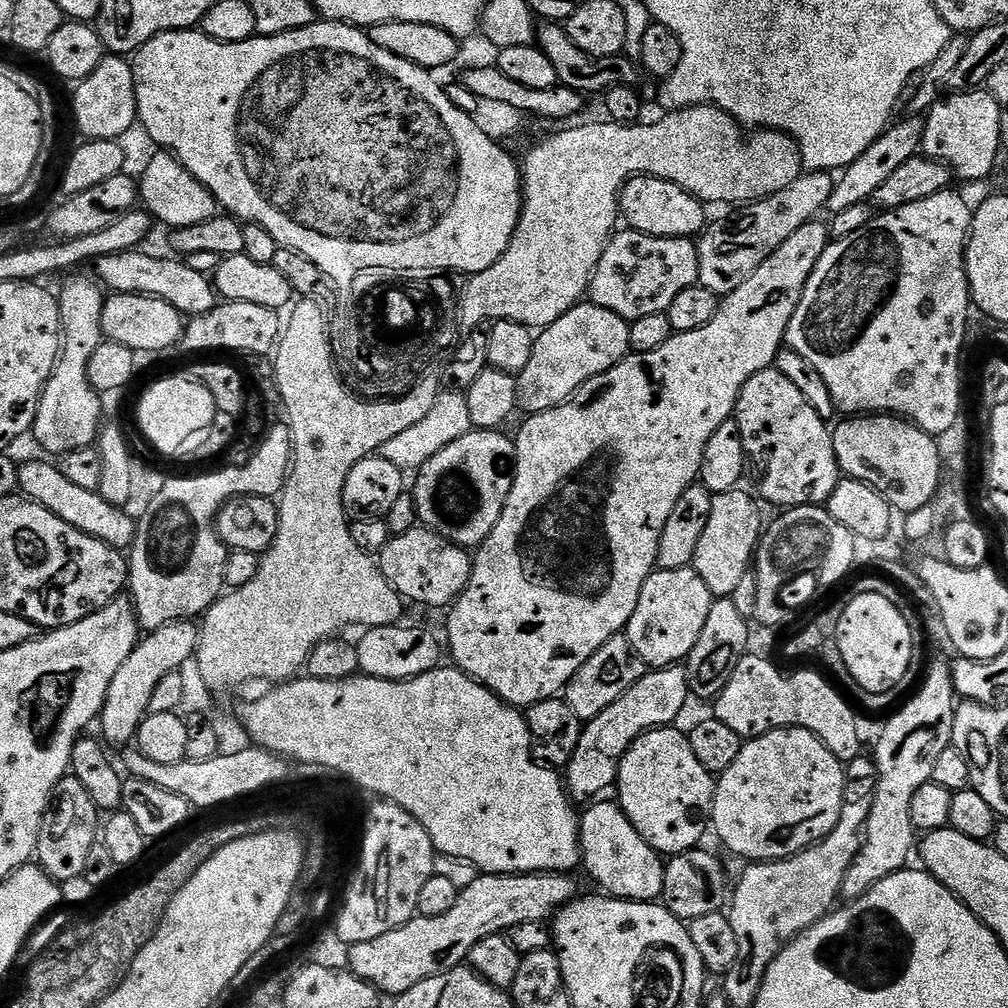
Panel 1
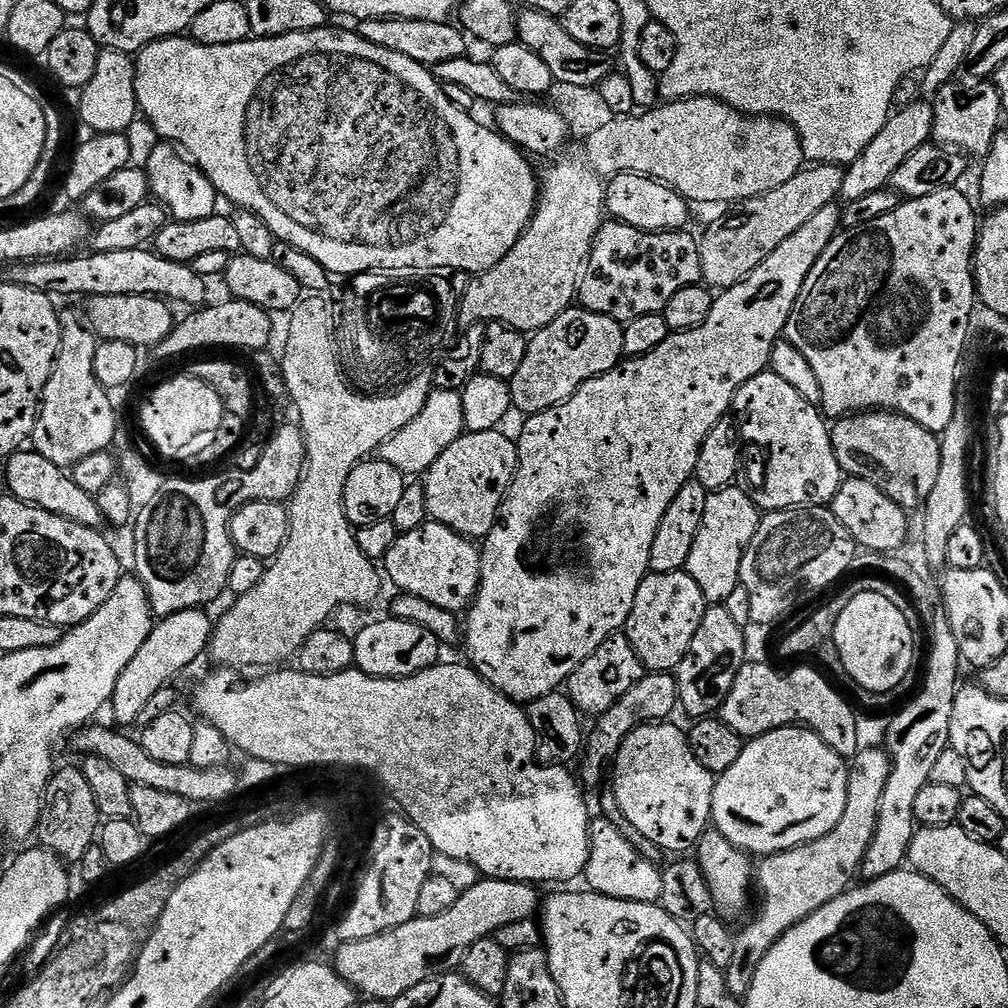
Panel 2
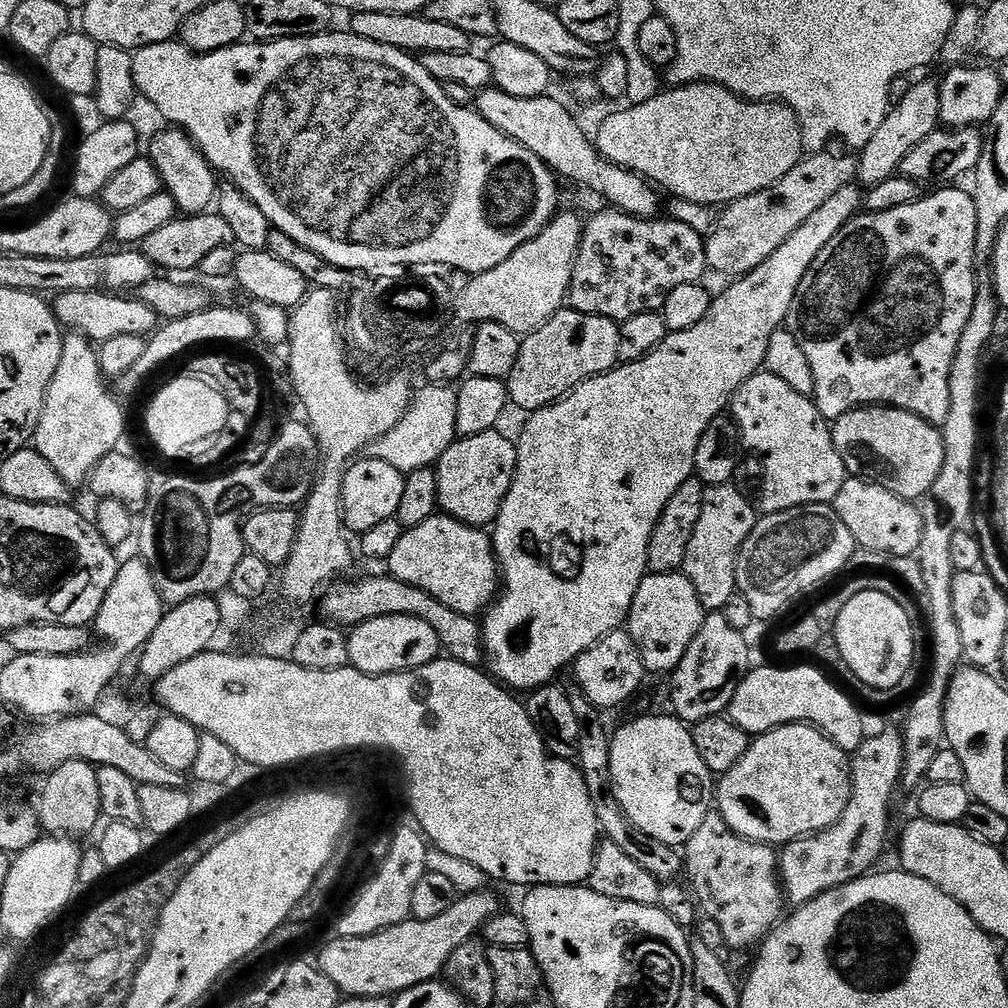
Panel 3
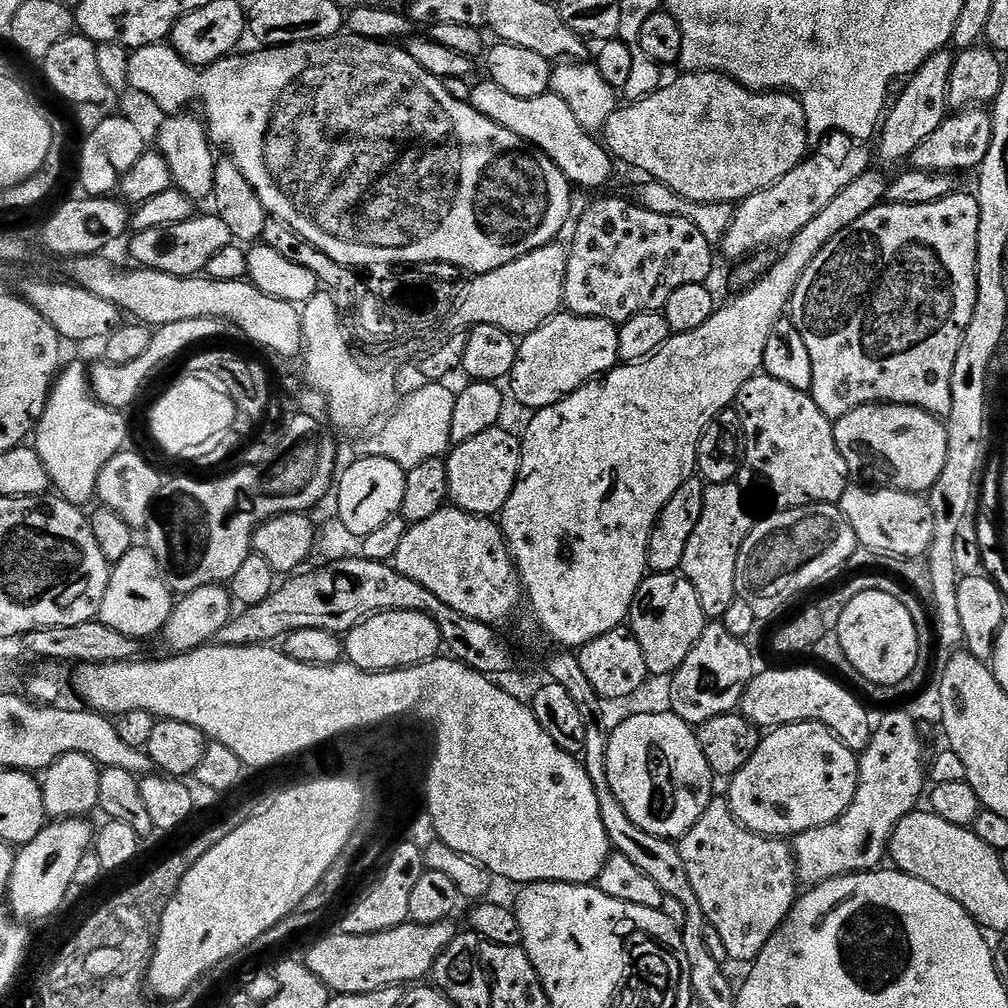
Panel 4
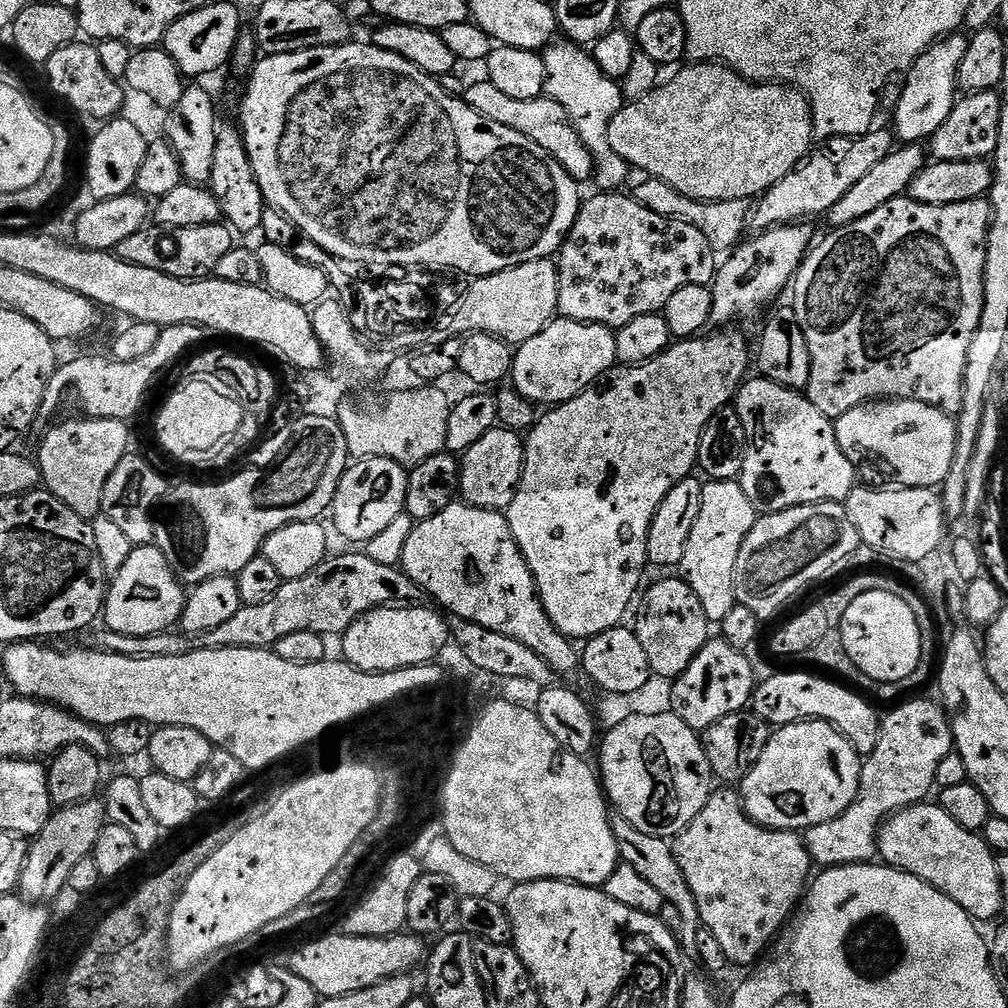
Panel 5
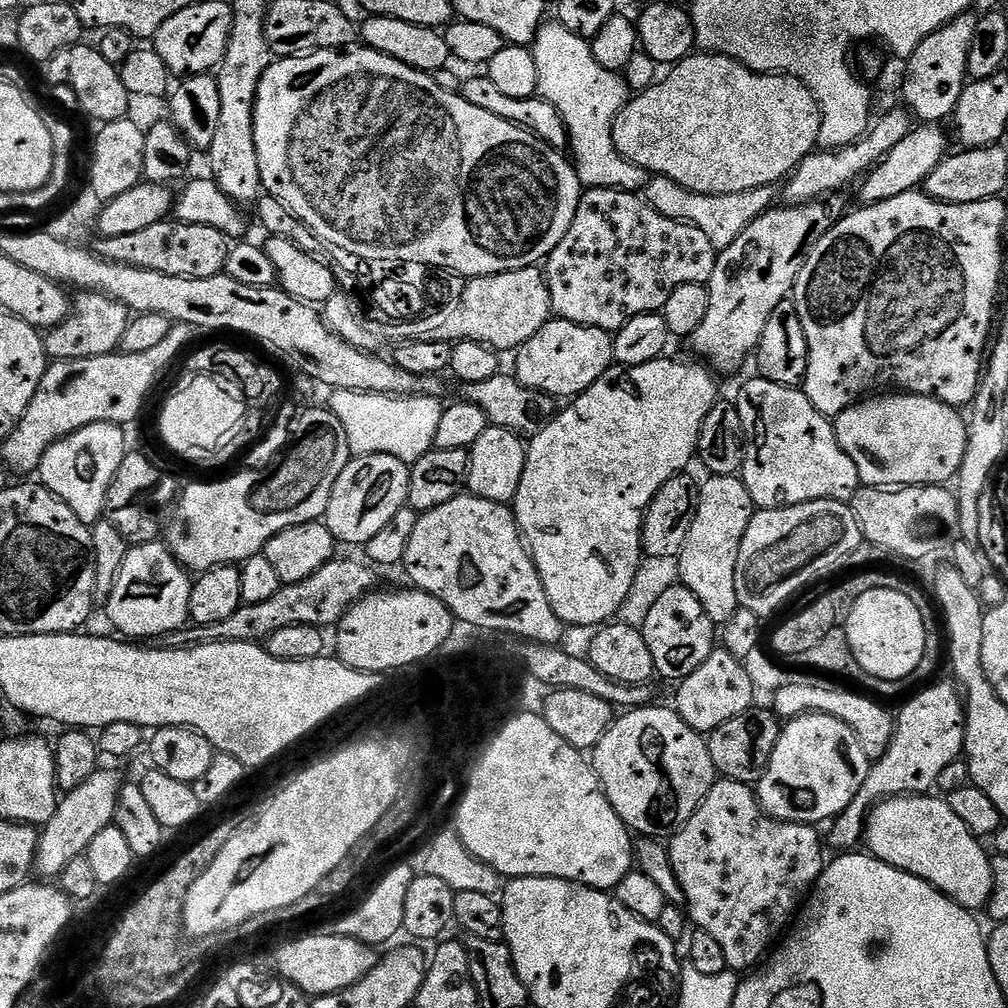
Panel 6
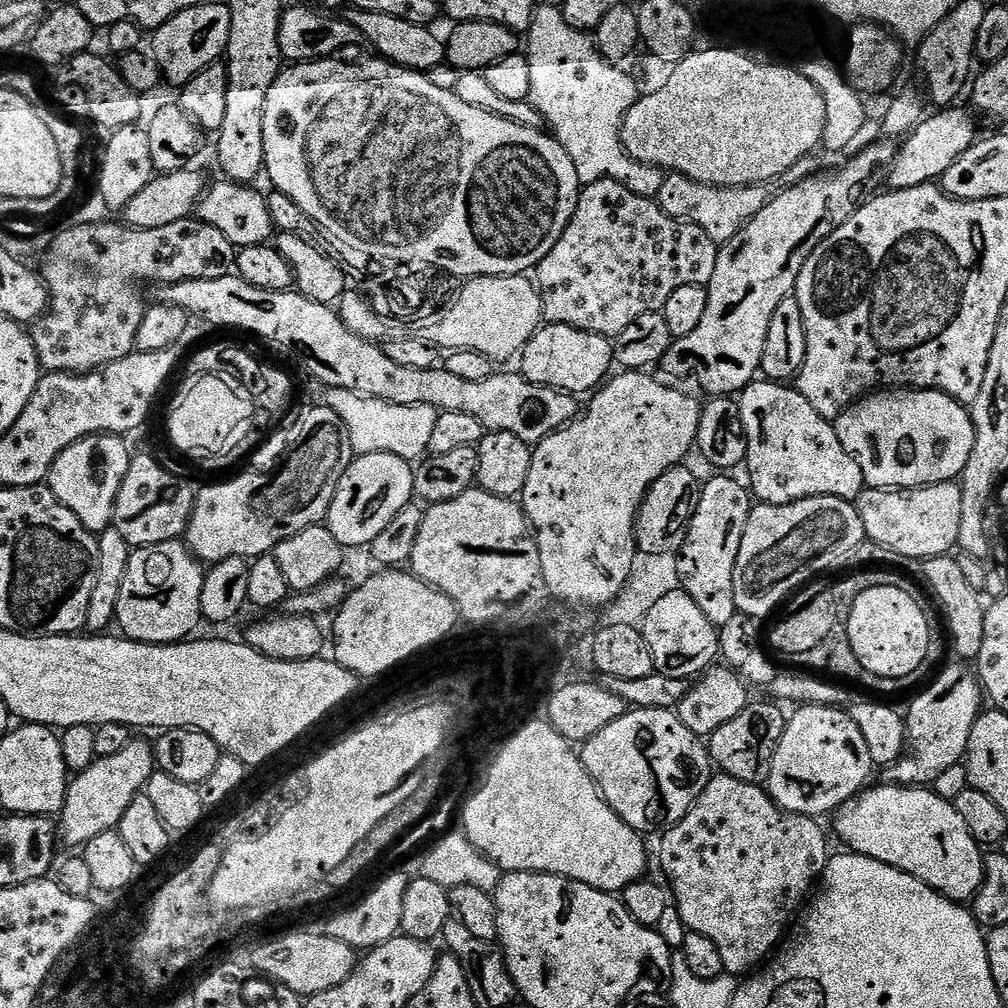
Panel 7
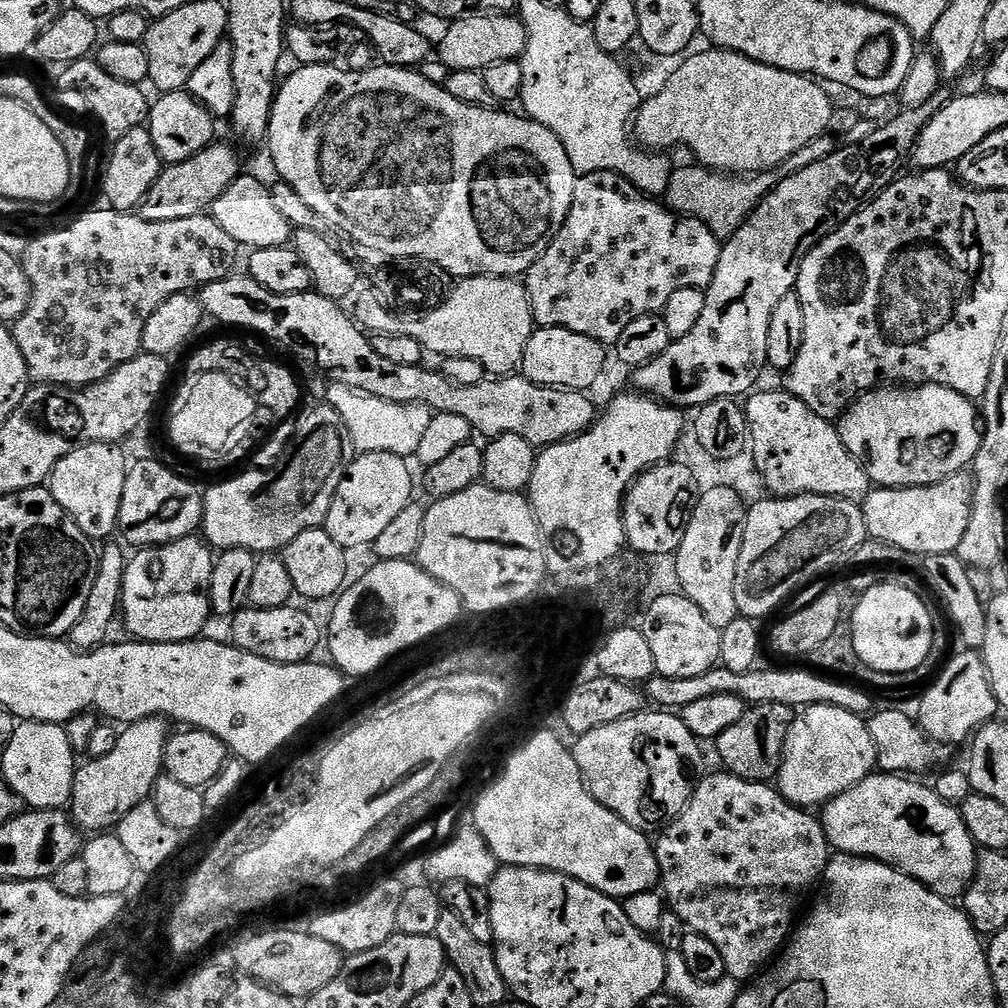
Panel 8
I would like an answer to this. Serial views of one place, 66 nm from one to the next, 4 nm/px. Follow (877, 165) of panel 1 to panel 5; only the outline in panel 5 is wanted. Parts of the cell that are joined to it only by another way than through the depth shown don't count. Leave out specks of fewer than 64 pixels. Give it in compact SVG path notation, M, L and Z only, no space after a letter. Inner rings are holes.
M953 34L937 40L913 62L903 77L904 89L896 100L896 128L894 136L901 145L920 144L931 141L935 134L950 118L958 99L958 70L966 55L968 36Z

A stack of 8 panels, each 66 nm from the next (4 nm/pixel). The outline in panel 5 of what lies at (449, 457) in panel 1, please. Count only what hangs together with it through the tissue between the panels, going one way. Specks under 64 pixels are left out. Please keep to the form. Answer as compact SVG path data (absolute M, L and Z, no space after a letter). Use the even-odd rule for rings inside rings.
M497 426L482 434L460 460L459 495L463 503L473 504L475 508L507 510L524 473L524 446L521 433L511 428Z

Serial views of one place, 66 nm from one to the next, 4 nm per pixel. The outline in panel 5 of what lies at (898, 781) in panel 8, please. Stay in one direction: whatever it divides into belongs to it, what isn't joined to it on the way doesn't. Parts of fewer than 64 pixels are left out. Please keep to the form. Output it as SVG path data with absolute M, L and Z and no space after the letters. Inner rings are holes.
M921 802L904 808L901 812L894 812L883 824L878 833L878 856L887 867L896 868L899 872L910 874L922 882L932 884L942 894L946 894L954 902L966 910L966 914L977 922L992 920L1000 912L1000 907L1006 904L1002 894L1000 875L998 874L997 855L983 838L983 835L968 832L946 810L942 810L939 803Z

